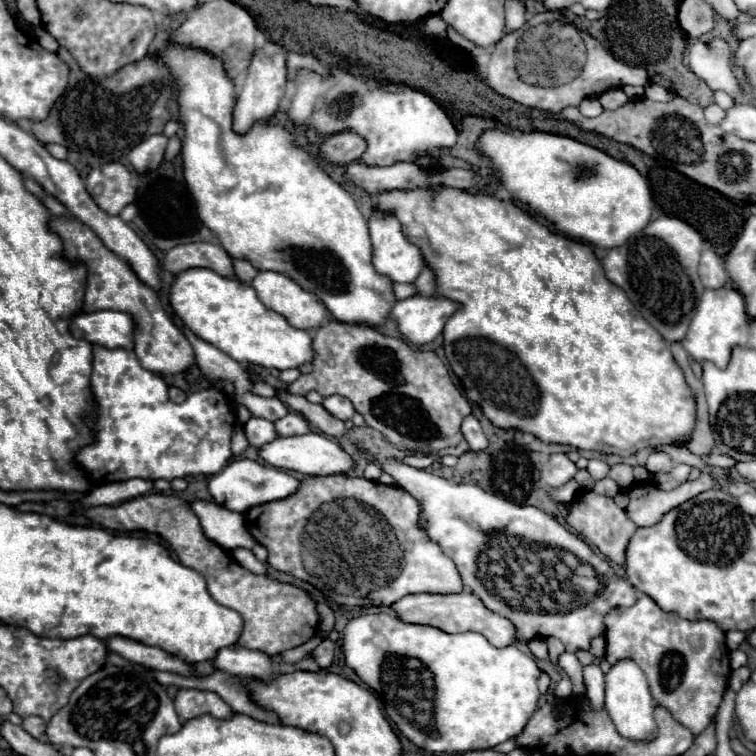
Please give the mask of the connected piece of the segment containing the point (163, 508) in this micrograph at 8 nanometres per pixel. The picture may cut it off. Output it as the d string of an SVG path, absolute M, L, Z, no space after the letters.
M155 493L155 495L141 495L135 499L129 499L121 505L99 505L99 507L79 505L77 513L113 531L159 533L173 547L173 551L177 553L179 561L185 567L199 571L207 579L211 597L217 603L237 611L243 617L245 627L237 641L241 647L275 655L275 653L293 649L301 643L307 643L317 633L319 615L315 609L315 601L295 585L275 581L267 575L253 575L251 571L243 569L231 557L229 551L221 549L217 543L209 541L201 533L201 525L187 501L173 495L169 497L169 495Z

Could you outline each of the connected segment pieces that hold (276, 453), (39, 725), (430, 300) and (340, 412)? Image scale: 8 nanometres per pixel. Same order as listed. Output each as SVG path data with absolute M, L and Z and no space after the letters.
M305 433L295 437L275 437L267 445L259 447L259 457L277 469L293 469L305 475L347 475L353 467L353 459L337 445L337 441L321 433Z
M27 717L23 719L23 729L33 737L41 737L45 733L45 721L41 717Z
M413 295L409 299L397 301L391 311L391 317L397 321L399 331L411 343L423 345L431 343L437 335L441 335L447 319L459 307L459 303L445 297Z
M331 395L331 397L327 397L327 399L323 401L323 407L325 407L331 415L335 415L337 419L341 419L341 421L351 419L353 413L355 413L351 401L345 399L345 397L341 397L341 395Z

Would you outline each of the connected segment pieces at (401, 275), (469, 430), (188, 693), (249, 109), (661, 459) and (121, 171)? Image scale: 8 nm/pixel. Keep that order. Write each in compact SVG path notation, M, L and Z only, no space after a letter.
M373 209L367 223L369 223L369 233L371 233L371 243L373 243L375 269L379 273L387 275L395 283L413 283L417 279L417 275L421 273L421 269L425 267L425 259L423 259L419 247L415 247L413 243L409 243L405 239L403 229L401 229L401 221L395 215L387 215L387 213Z
M473 415L465 417L465 421L463 421L461 429L463 429L463 435L465 435L465 439L467 439L467 443L469 443L471 451L483 451L483 449L487 449L489 441L487 441L487 437L483 435L481 423L479 423Z
M179 689L175 695L175 711L181 719L193 719L203 713L209 713L217 719L227 719L233 715L231 707L213 691L201 689Z
M267 43L257 55L253 55L253 61L249 65L247 79L243 83L243 89L237 97L235 109L233 109L233 131L243 135L251 129L253 123L257 121L267 121L271 119L279 103L285 95L285 85L287 85L287 67L285 67L285 55L281 53L281 47L275 43Z
M655 451L651 453L651 457L647 459L647 471L651 475L657 475L657 473L669 473L671 469L675 467L675 463L671 461L671 457L663 451Z
M107 163L93 169L87 175L87 191L109 215L119 215L125 205L135 201L131 171L123 163Z

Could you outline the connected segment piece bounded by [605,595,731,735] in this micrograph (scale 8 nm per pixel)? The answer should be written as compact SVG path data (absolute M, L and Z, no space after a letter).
M647 595L639 597L637 603L631 607L611 609L605 615L605 643L607 643L605 657L607 661L611 665L617 663L619 659L637 661L637 665L647 675L653 699L659 705L667 707L673 713L673 717L685 727L689 727L695 735L705 731L711 717L717 713L721 697L727 689L731 667L729 667L729 649L723 639L725 639L725 633L713 621L707 621L707 619L705 621L685 621L675 613L661 611L657 603Z

